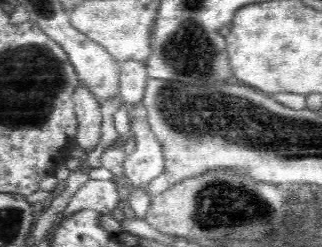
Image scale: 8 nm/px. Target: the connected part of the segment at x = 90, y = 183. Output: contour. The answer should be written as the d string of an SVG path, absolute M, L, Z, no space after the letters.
M88 179L80 190L70 199L64 209L63 218L65 220L72 213L92 209L104 215L111 215L112 211L120 203L120 193L116 180L94 180Z

